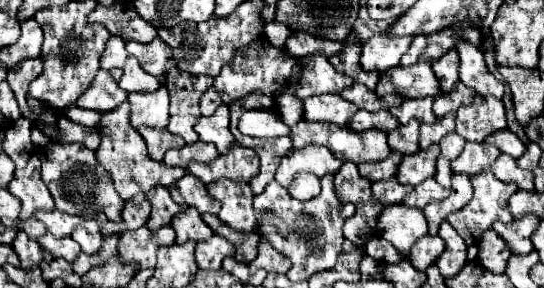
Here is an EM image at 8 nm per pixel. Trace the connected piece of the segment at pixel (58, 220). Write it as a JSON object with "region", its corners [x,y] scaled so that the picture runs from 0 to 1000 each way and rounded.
{"region":[[[99,726],[99,733],[66,733],[63,753],[66,753],[70,767],[77,767],[77,774],[88,788],[88,802],[92,802],[99,823],[107,823],[107,830],[129,816],[129,809],[140,795],[140,781],[151,774],[147,753],[132,753],[132,747],[110,740],[107,726]]]}

